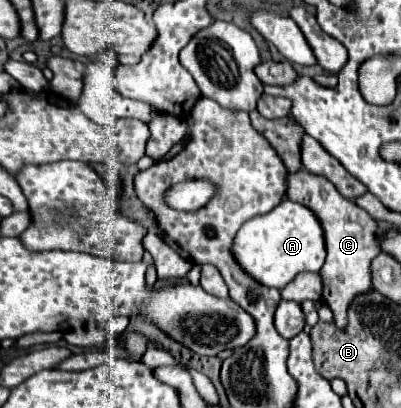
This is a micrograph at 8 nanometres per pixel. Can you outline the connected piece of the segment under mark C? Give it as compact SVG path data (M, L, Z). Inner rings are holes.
M302 170L298 174L288 174L286 196L292 202L300 202L308 208L314 208L318 220L322 220L322 224L324 224L322 228L326 234L328 256L320 270L320 276L324 282L322 300L330 306L336 326L340 330L344 330L348 326L346 310L352 304L352 300L356 296L368 294L372 290L370 264L382 252L380 238L378 238L378 224L366 210L356 206L356 202L350 202L344 196L340 196L340 192L334 188L334 184L330 184L328 180L322 180L320 176L314 176L306 170Z

